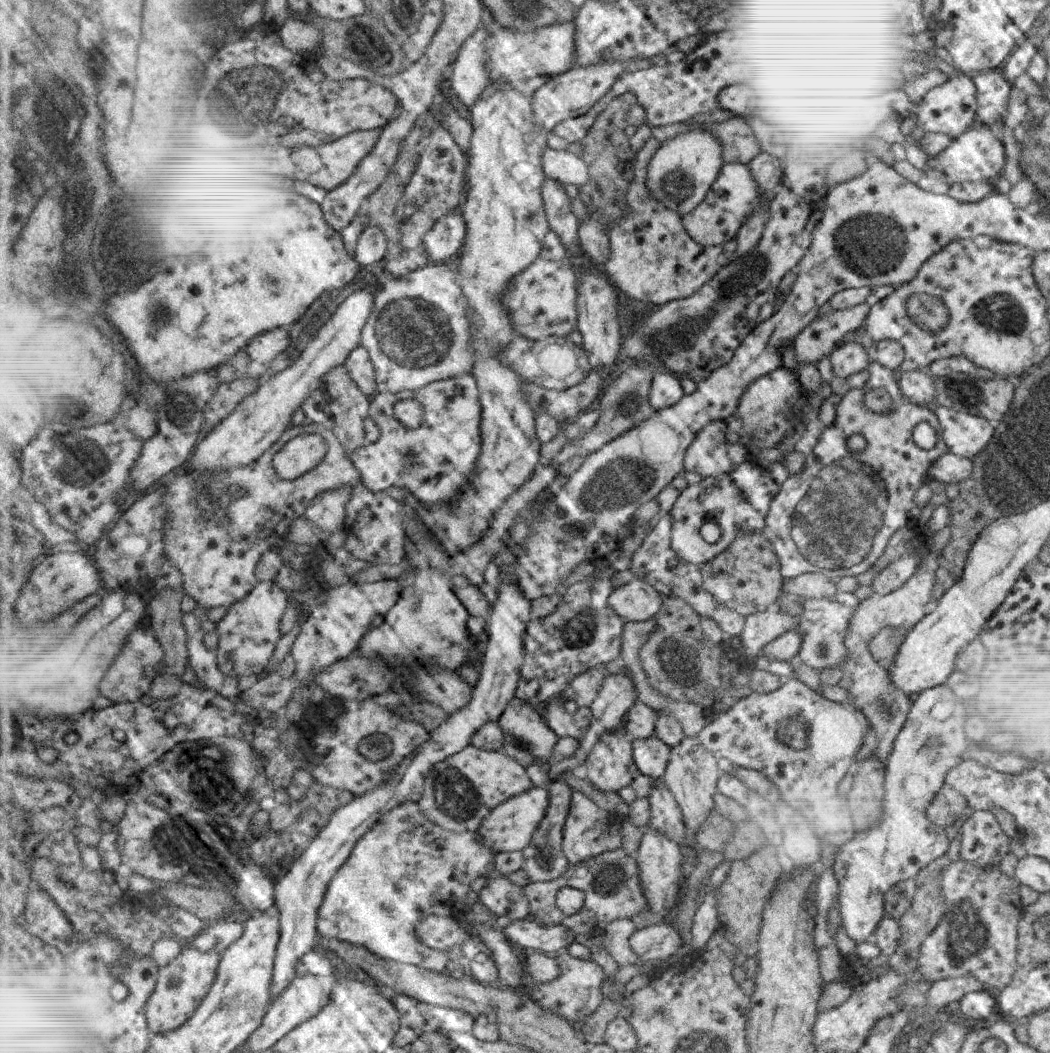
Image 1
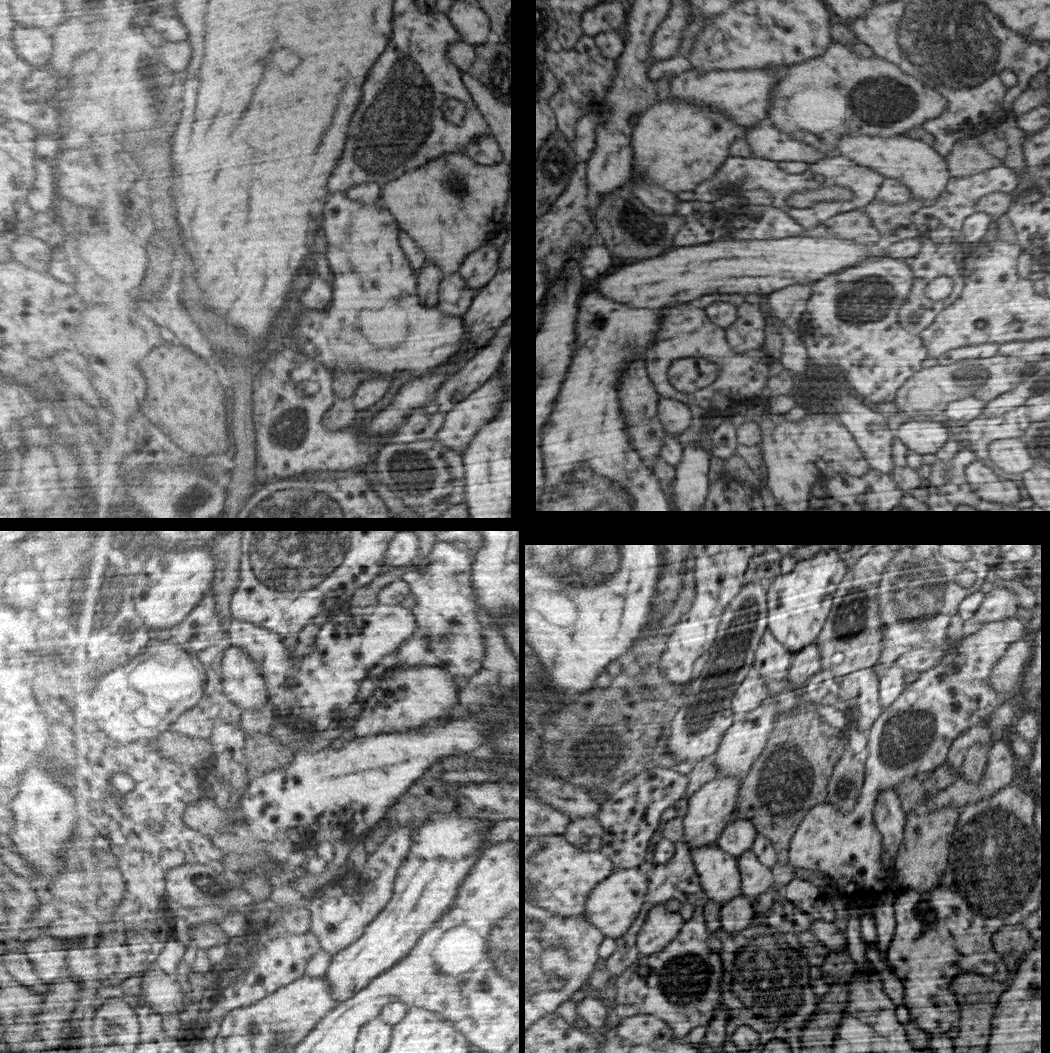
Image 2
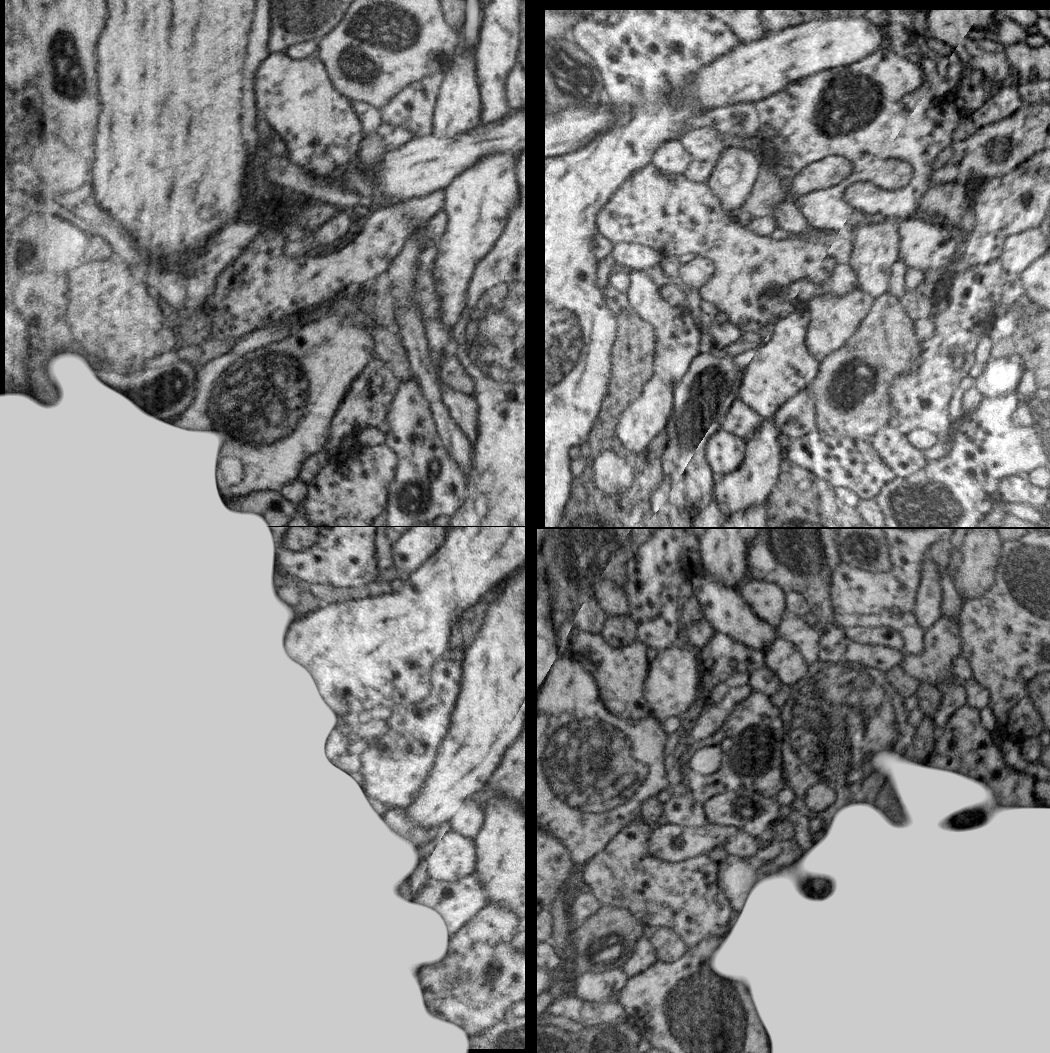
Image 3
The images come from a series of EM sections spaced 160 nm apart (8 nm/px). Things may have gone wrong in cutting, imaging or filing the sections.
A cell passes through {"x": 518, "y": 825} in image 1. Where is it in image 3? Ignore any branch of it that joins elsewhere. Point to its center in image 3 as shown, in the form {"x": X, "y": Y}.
{"x": 674, "y": 680}

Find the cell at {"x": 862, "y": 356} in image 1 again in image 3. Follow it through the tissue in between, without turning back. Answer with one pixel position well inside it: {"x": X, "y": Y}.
{"x": 928, "y": 247}

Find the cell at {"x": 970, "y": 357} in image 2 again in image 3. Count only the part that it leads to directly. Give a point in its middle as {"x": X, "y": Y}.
{"x": 1006, "y": 102}

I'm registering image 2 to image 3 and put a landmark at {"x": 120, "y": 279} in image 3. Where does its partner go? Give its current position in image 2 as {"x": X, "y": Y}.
{"x": 191, "y": 375}

